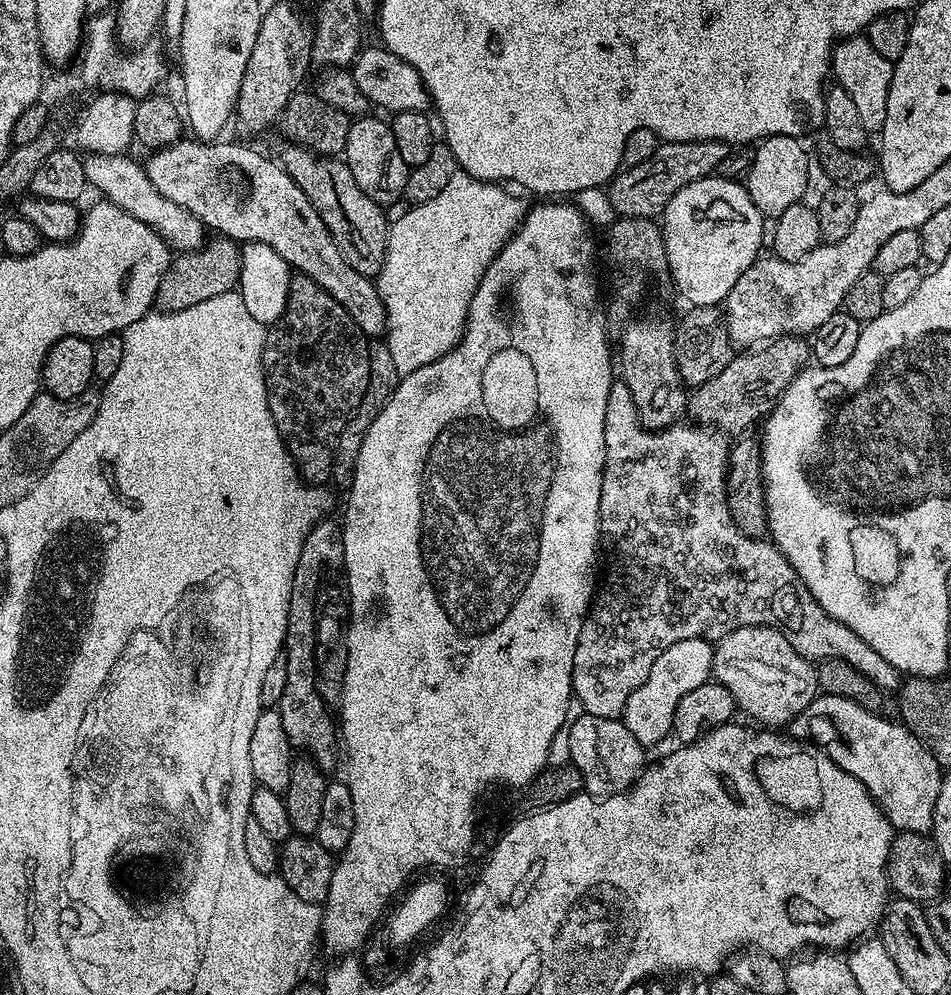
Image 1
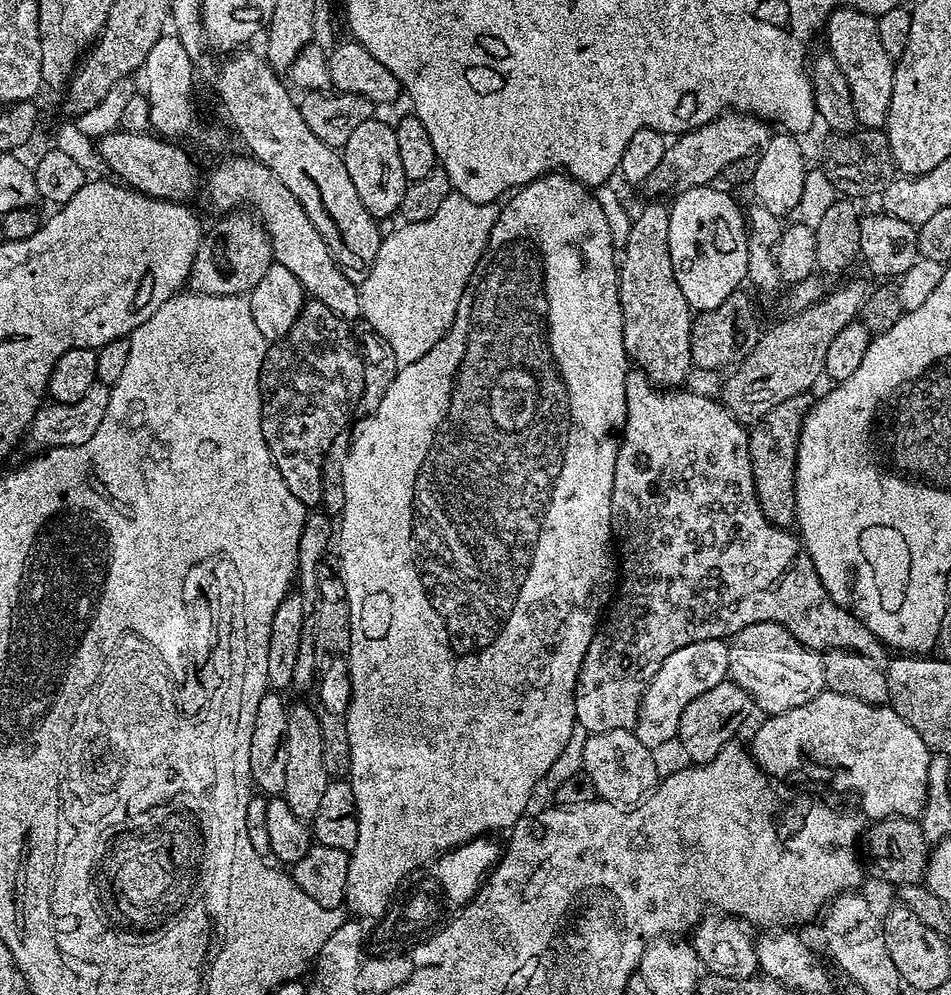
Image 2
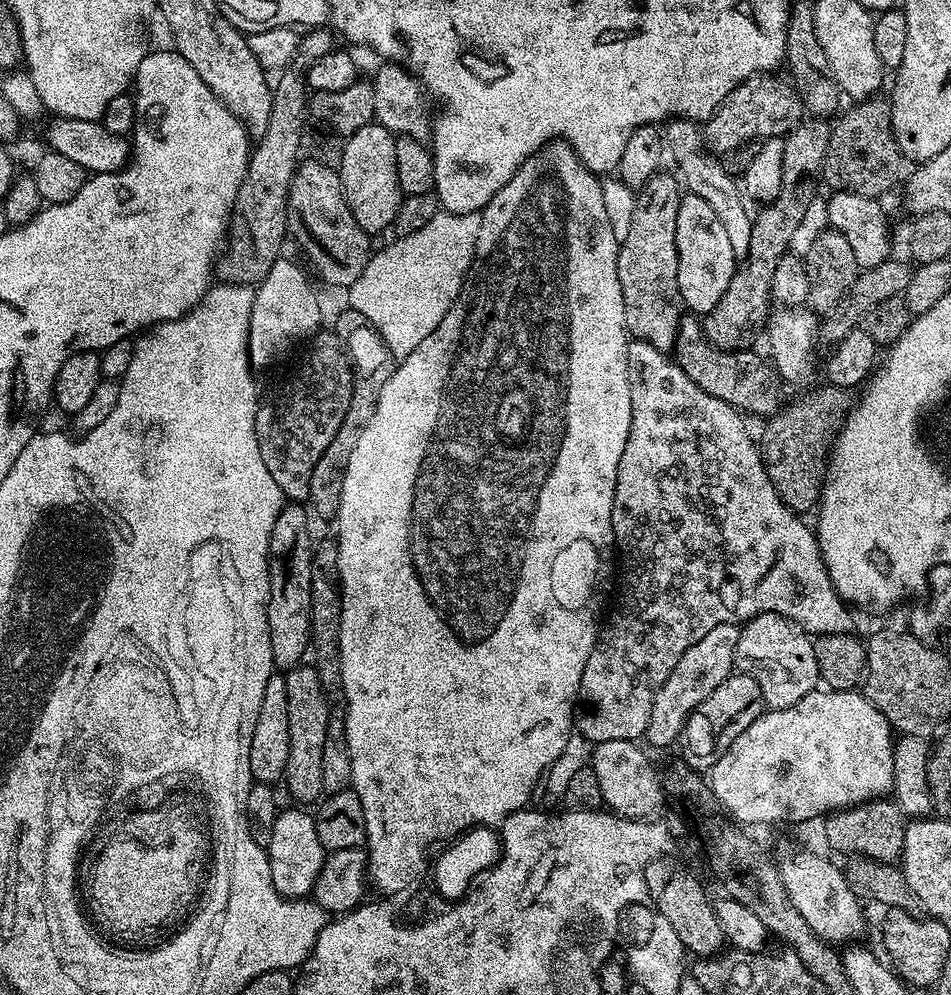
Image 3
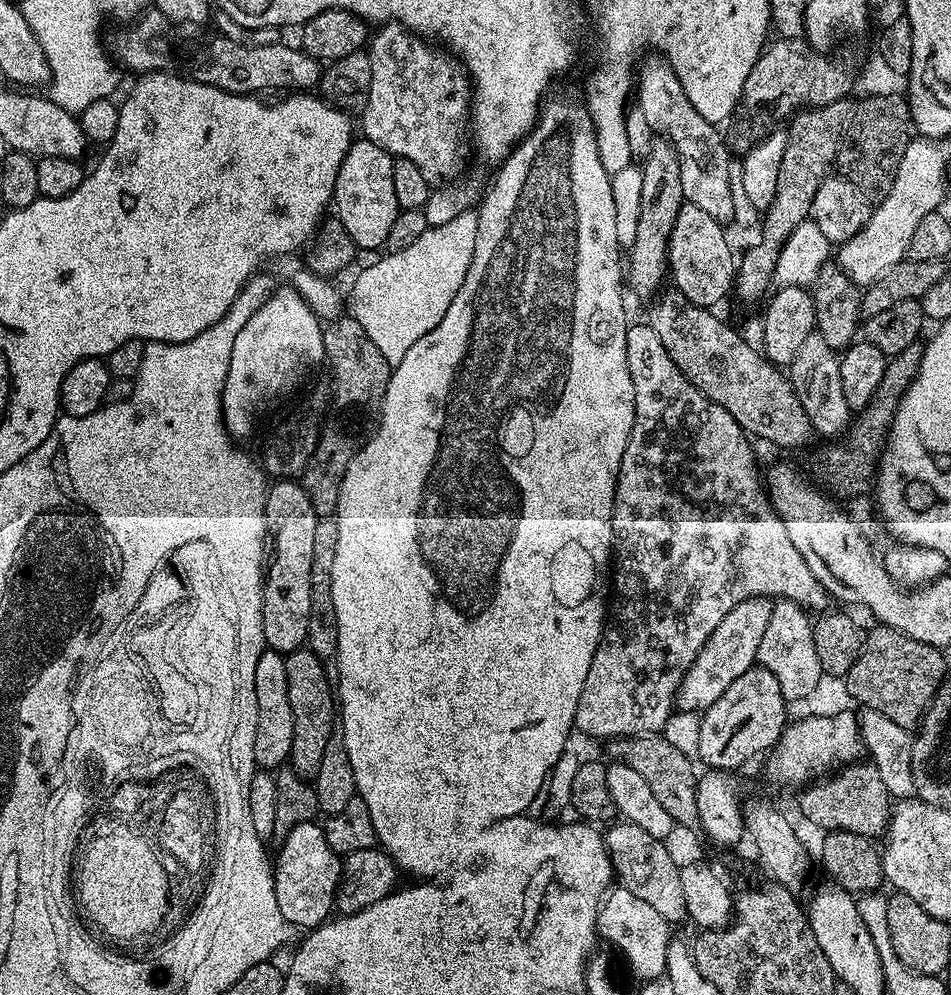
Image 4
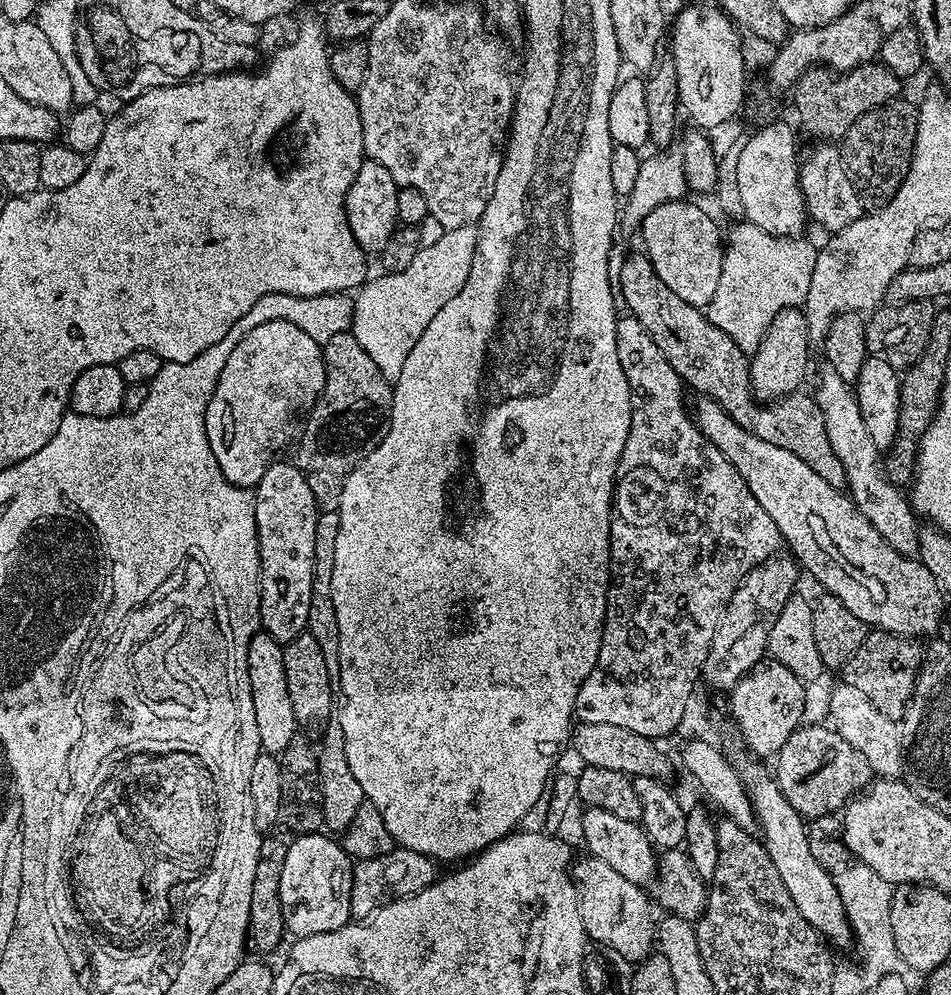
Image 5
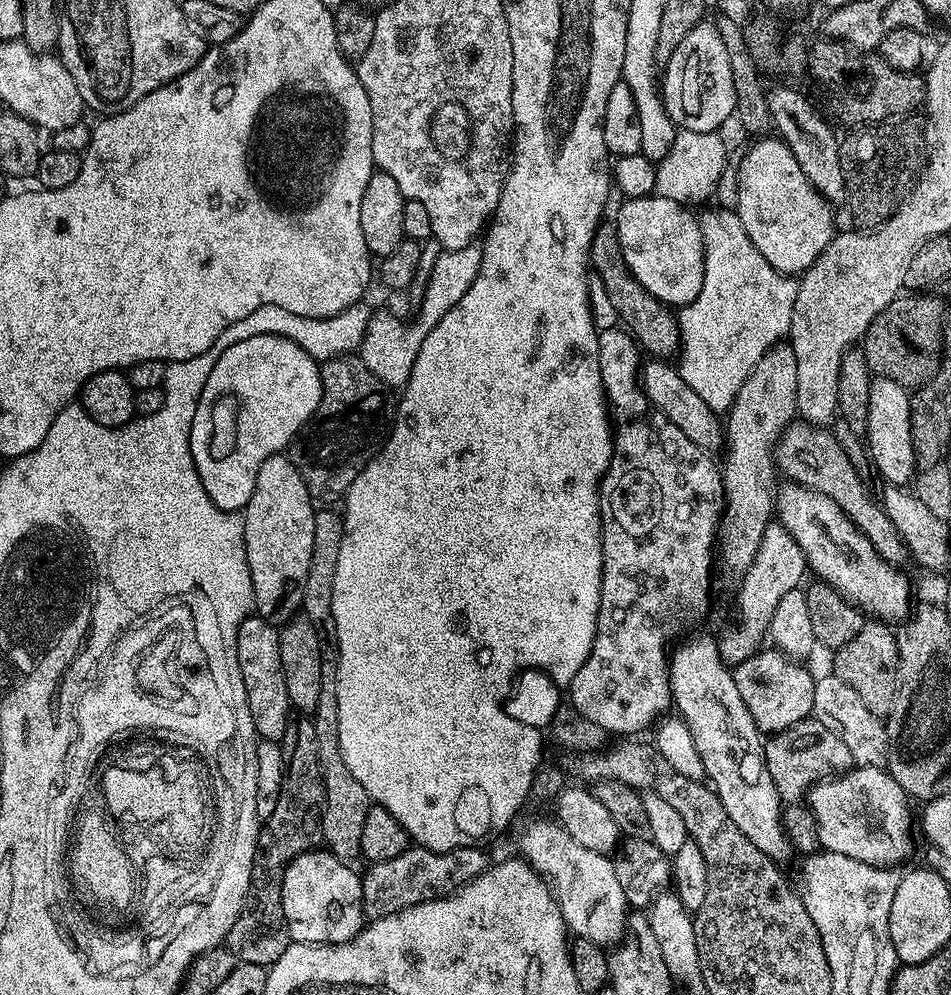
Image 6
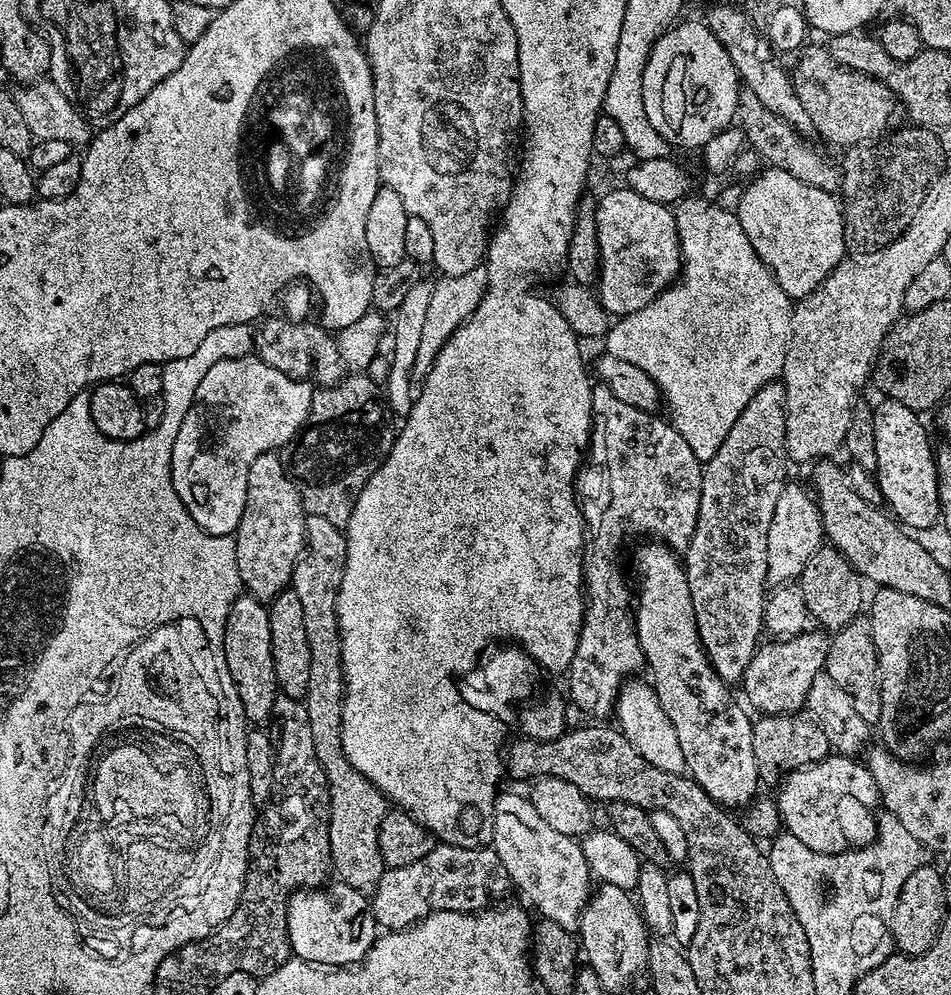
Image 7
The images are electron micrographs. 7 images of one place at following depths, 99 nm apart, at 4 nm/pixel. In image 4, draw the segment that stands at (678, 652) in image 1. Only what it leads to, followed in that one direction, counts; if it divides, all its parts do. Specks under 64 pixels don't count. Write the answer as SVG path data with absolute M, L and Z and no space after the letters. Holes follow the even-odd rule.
M752 596L746 602L738 602L720 625L710 634L708 641L702 646L698 658L690 666L688 673L682 678L680 688L676 691L675 707L684 712L703 713L705 708L714 706L718 698L734 678L746 674L757 663L758 642L762 642L762 633L766 630L766 622L770 620L773 601L767 596Z

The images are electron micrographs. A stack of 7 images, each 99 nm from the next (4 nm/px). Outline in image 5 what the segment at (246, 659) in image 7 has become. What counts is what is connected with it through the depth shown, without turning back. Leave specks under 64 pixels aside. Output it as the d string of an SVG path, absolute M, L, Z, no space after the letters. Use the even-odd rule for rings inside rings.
M260 630L249 644L247 641L248 683L246 691L254 705L254 722L258 722L258 738L261 753L283 754L286 746L298 735L294 706L291 705L290 692L286 685L286 672L283 645L270 638L267 632Z

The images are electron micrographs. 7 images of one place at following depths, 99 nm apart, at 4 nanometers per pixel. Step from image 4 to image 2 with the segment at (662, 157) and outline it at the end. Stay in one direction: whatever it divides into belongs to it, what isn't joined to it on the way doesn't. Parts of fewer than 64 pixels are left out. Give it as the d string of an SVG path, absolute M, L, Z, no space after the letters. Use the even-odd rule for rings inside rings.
M648 203L652 204L632 216L630 234L618 256L622 342L629 361L653 386L661 390L676 390L687 378L688 368L693 367L690 330L694 312L686 302L686 294L682 294L678 287L678 278L674 278L674 266L670 262L669 205Z

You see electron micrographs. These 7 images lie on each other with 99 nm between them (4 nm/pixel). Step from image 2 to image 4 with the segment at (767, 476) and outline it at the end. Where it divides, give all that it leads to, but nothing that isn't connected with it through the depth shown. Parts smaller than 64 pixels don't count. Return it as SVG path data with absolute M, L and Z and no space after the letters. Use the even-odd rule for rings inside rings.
M917 342L906 346L906 350L902 350L895 358L889 359L886 370L882 374L882 382L874 394L872 403L851 421L851 425L847 429L848 444L842 445L841 448L824 448L821 450L820 457L816 460L816 472L820 475L821 480L819 483L821 485L829 484L833 488L831 491L837 497L848 496L851 492L858 491L860 484L871 485L873 483L876 465L880 459L880 453L886 447L888 429L892 426L896 407L908 389L908 383L915 376L916 368L920 364L923 353L924 344Z

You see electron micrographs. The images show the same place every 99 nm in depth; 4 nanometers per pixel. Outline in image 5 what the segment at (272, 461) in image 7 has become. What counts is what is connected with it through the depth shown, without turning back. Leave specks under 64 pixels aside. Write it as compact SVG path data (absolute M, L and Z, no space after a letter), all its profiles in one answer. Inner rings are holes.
M292 462L269 464L266 474L262 474L255 486L252 501L260 555L258 624L278 644L286 645L308 626L318 509L302 470Z

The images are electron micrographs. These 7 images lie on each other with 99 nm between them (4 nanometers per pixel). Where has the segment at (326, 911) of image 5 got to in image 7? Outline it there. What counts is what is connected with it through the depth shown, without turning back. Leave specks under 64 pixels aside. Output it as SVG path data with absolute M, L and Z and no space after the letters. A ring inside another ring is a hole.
M335 883L329 888L308 886L292 893L288 900L288 941L299 959L309 960L312 964L355 966L368 955L378 925L365 893L350 884Z

